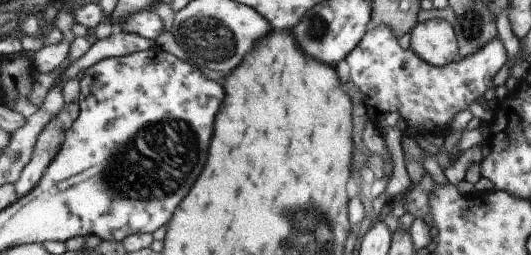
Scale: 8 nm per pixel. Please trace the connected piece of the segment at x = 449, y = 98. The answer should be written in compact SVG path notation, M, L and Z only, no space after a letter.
M370 25L358 44L343 58L348 65L348 76L354 86L364 94L363 102L366 106L367 120L375 125L378 132L383 132L386 126L395 126L404 132L409 128L411 136L417 136L423 132L434 133L448 130L448 126L454 119L454 115L461 110L466 110L474 100L482 97L482 94L490 88L494 88L492 78L505 63L506 53L504 46L494 37L473 53L466 57L456 58L444 66L435 67L424 62L413 50L408 47L403 50L398 44L398 38L393 30L386 25Z

